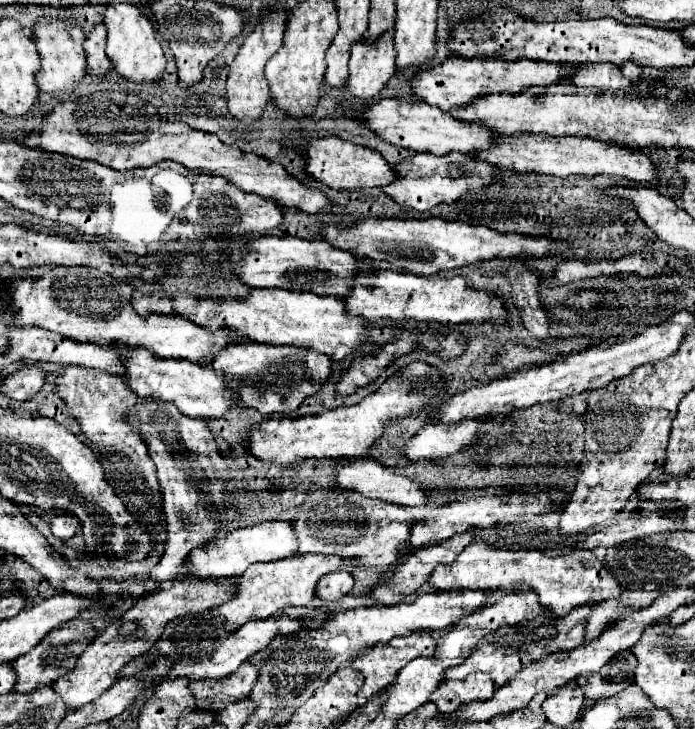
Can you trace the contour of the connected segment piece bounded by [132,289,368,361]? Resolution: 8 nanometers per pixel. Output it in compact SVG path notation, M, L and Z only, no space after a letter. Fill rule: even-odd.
M254 289L246 297L194 297L190 293L178 293L178 295L166 295L162 291L144 295L142 291L134 291L132 295L132 307L138 315L148 317L152 313L158 315L182 315L190 319L192 323L206 327L208 331L218 329L230 329L236 333L236 339L240 341L258 341L258 343L272 343L272 345L296 345L296 347L308 347L314 351L320 351L328 355L332 361L340 361L348 357L352 351L360 347L364 341L368 329L364 327L364 319L350 317L344 311L344 303L338 297L320 297L316 293L296 293L296 291L284 291L284 289Z

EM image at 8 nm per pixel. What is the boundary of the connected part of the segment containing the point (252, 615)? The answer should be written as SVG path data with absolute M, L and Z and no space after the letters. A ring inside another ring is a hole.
M294 555L272 563L256 563L242 573L234 589L234 597L212 609L212 617L222 617L224 629L240 629L248 621L268 619L286 607L308 607L314 597L316 581L322 575L338 569L352 571L354 567L346 565L336 555Z

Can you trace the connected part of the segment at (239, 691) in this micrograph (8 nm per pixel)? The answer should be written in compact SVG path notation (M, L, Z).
M244 661L234 673L221 679L190 681L190 691L196 699L196 707L202 711L218 711L230 701L246 699L258 679L258 667Z

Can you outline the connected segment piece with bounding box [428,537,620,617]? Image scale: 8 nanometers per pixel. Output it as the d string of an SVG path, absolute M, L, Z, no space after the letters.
M480 537L474 539L462 555L456 557L452 565L436 567L432 571L432 579L428 583L436 591L452 589L452 587L472 587L472 589L516 589L520 585L528 585L540 595L544 609L556 617L568 615L574 607L580 605L598 605L608 599L620 597L620 587L616 579L604 569L604 565L596 559L596 555L588 549L576 549L568 555L548 555L540 551L510 551L488 547Z

